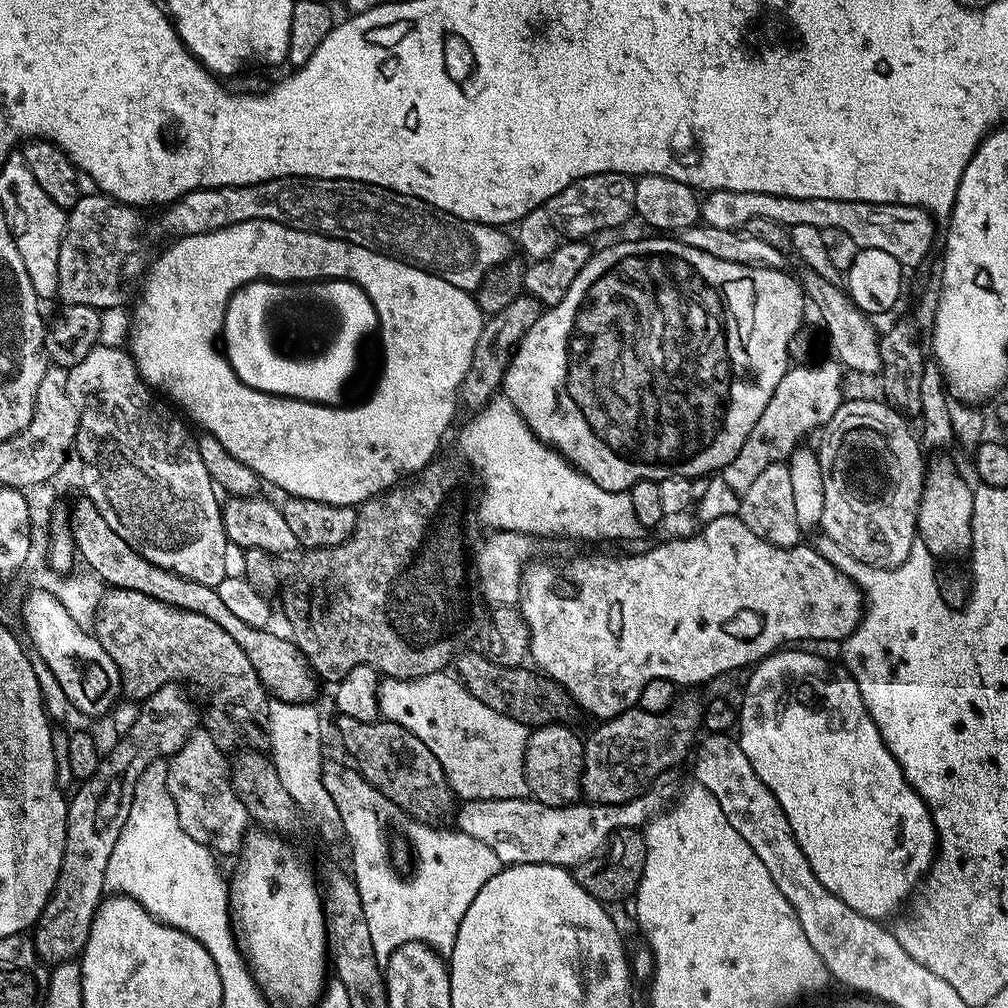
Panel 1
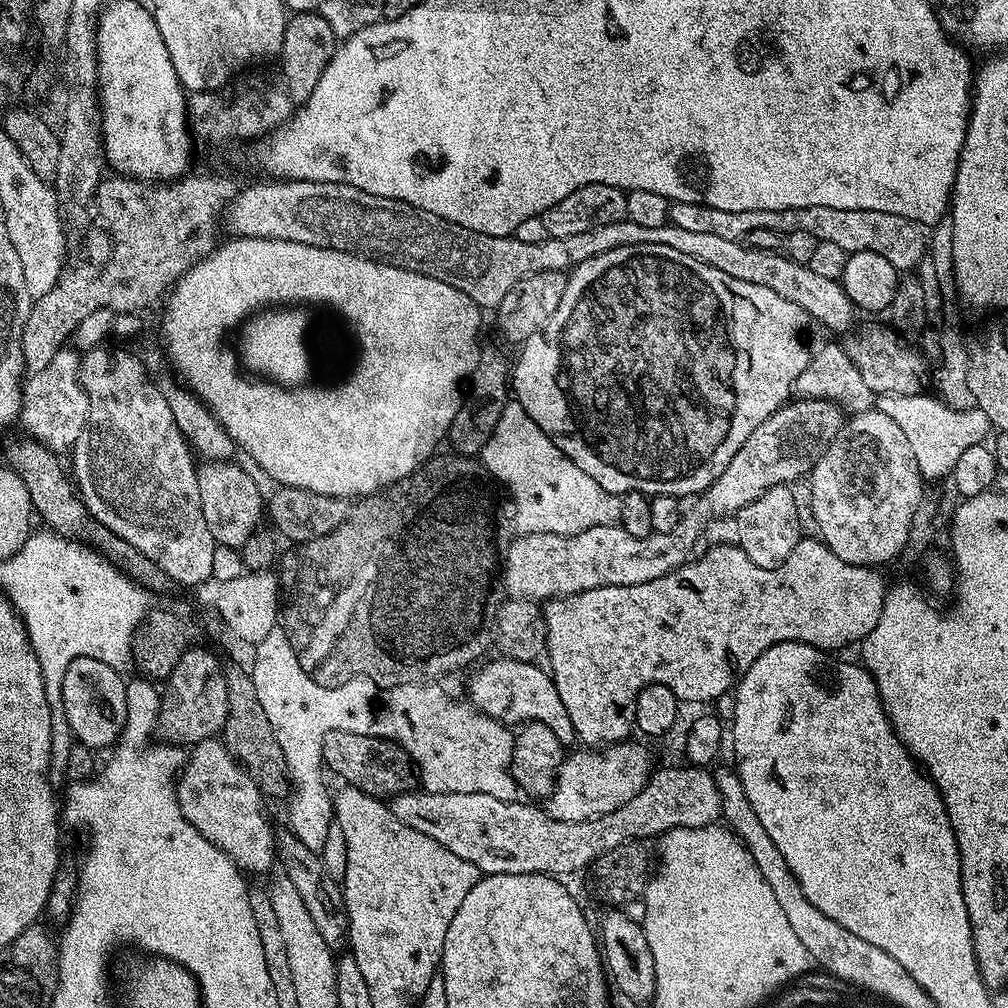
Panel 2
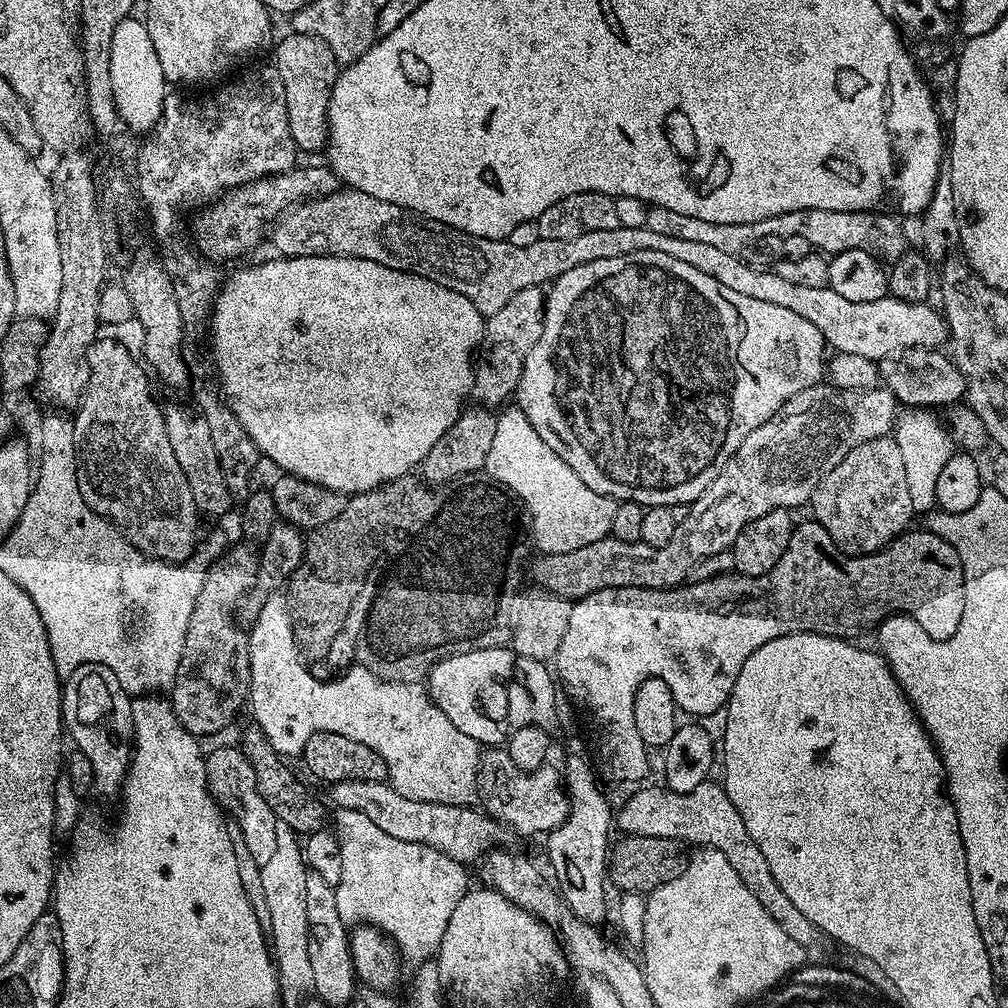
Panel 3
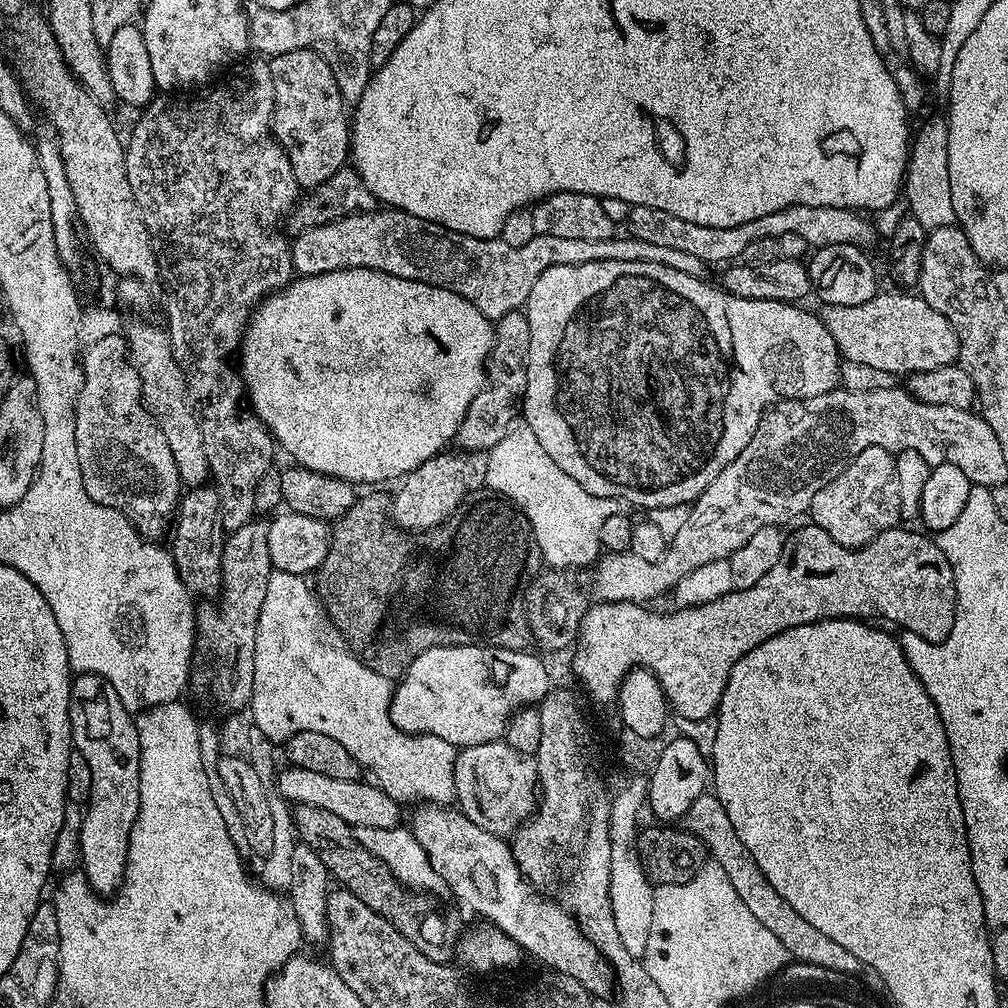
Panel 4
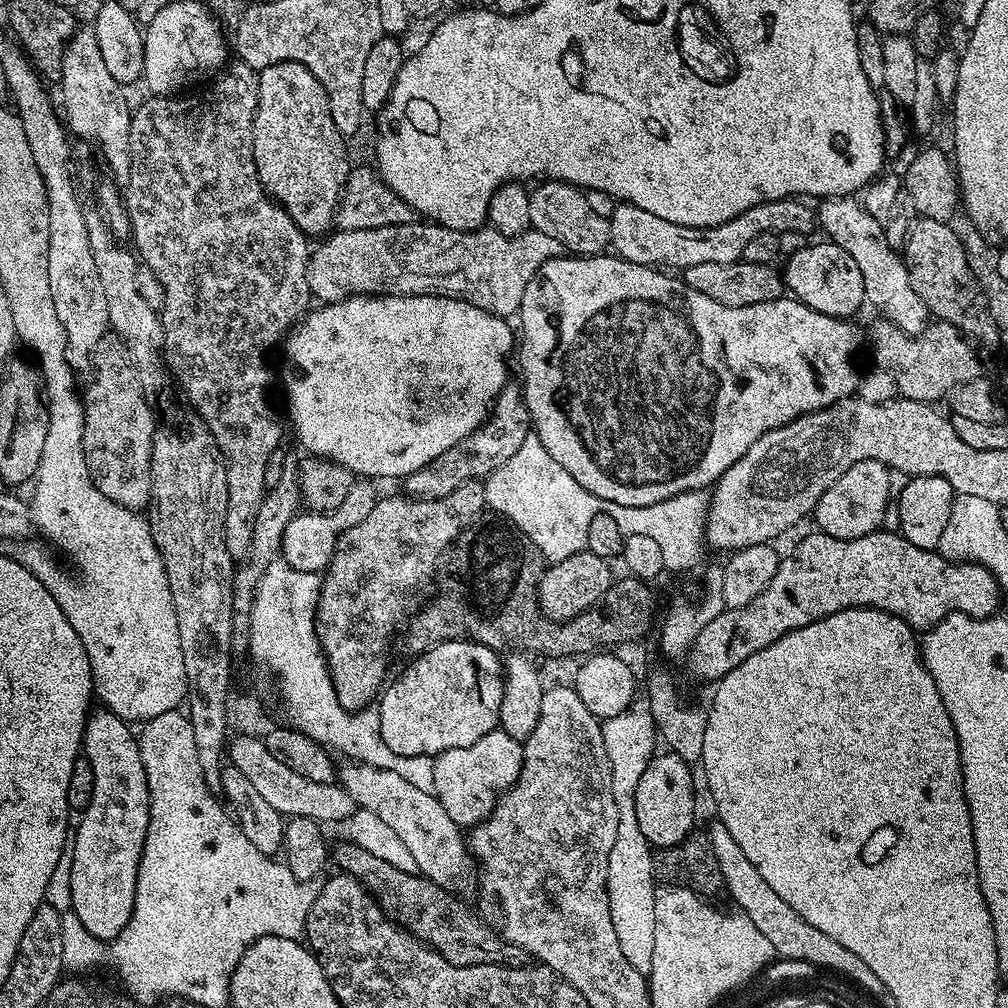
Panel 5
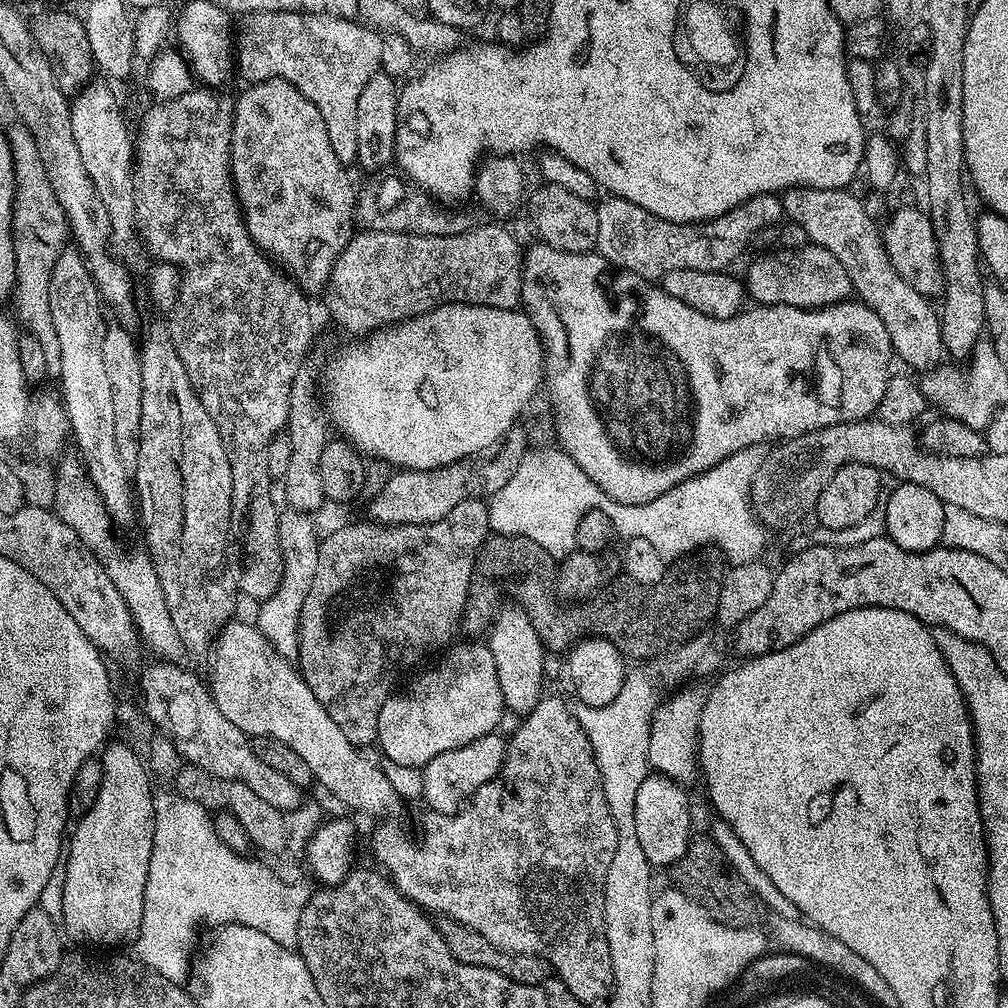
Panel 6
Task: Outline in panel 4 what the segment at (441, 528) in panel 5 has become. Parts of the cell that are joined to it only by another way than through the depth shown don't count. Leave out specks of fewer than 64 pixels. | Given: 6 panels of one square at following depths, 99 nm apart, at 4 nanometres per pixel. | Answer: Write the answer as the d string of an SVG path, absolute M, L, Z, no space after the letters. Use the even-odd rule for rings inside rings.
M445 450L422 462L399 481L400 489L390 500L390 515L409 534L429 532L444 523L469 496L485 487L487 455L482 452Z

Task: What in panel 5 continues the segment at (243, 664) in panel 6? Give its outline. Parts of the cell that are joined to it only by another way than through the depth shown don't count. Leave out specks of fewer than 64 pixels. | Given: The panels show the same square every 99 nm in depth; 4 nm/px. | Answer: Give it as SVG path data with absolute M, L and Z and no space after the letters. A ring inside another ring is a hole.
M344 762L338 768L338 783L341 788L354 798L359 809L367 814L378 814L398 838L402 838L406 850L414 854L416 872L428 877L435 884L451 889L471 868L474 868L474 857L470 851L469 841L460 825L450 818L446 806L438 802L432 792L414 786L414 782L406 782L402 774L394 774L390 770L375 768L359 762Z

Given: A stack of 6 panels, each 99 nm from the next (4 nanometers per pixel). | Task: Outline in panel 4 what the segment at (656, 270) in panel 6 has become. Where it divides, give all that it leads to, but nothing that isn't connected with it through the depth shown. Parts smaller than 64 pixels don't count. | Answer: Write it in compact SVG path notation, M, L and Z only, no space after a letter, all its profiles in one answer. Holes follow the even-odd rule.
M632 205L627 231L642 242L654 242L654 246L666 246L674 250L683 250L686 254L694 254L694 258L702 258L709 266L727 265L735 261L755 240L775 238L787 233L798 233L813 248L825 248L831 244L857 244L859 248L871 249L876 240L876 228L859 211L834 206L790 206L786 210L778 210L774 214L766 214L766 218L758 218L754 222L746 222L742 226L715 228L714 226L698 226L694 222L686 222L686 218L677 218L674 214L666 214L666 210L654 210L654 206Z

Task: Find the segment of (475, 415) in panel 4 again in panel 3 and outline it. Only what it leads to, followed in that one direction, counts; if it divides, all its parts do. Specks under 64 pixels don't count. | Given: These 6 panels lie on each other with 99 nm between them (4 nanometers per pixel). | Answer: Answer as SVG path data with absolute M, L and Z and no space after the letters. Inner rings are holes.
M540 288L518 290L498 314L487 317L484 321L482 347L474 360L471 395L476 396L475 403L480 406L503 405L504 399L515 393L522 378L522 370L526 366L526 358L530 350L534 350L534 342L542 338L544 329L545 293Z

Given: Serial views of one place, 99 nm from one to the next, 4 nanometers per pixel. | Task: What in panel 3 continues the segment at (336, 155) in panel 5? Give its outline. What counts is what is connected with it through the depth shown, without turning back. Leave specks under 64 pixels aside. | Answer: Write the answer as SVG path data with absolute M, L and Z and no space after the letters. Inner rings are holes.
M294 31L287 35L281 38L280 45L279 40L275 45L274 66L278 70L278 78L282 78L286 94L290 134L301 153L316 152L319 148L321 151L328 142L328 107L338 75L338 61L334 58L334 50L330 50L322 38Z

